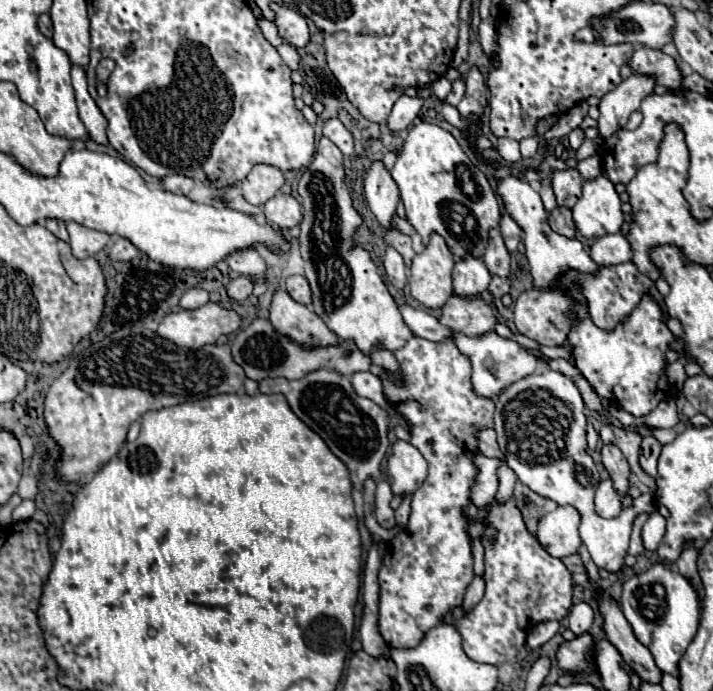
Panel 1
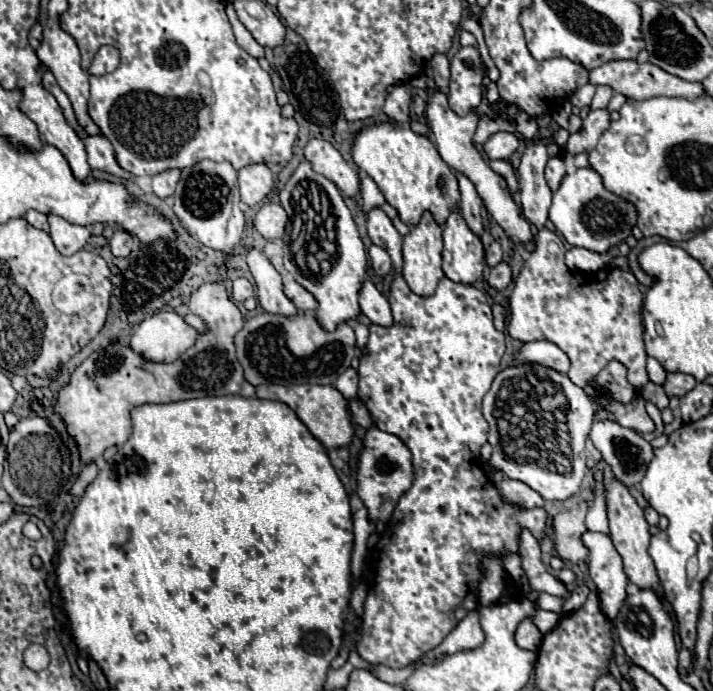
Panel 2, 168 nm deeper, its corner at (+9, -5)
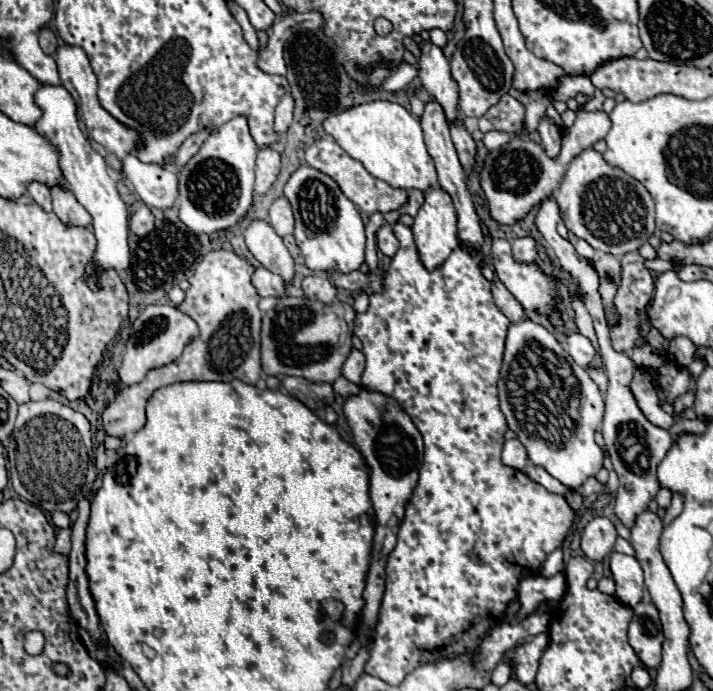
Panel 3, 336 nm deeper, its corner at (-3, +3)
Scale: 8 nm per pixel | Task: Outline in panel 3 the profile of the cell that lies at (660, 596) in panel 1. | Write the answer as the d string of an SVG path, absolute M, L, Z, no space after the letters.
M654 604L634 606L634 618L628 628L628 642L646 668L658 668L662 660L662 626Z

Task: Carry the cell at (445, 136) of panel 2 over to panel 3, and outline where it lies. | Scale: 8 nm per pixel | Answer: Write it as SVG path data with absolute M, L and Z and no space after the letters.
M432 42L420 44L420 58L416 60L418 78L424 88L442 104L448 120L458 118L458 90L450 76L450 62L444 58L442 50Z

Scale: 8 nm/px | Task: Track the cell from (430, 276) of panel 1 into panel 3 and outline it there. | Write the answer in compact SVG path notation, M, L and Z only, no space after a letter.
M440 186L428 188L424 192L424 204L420 206L418 214L414 216L414 224L412 224L414 242L418 246L420 260L428 270L438 268L450 256L450 252L458 246L458 226L456 224L458 224L456 208L454 208L448 192L440 190Z

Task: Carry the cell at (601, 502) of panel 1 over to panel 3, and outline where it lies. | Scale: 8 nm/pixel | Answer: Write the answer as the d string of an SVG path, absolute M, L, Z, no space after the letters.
M598 516L586 524L580 538L580 548L586 554L586 558L602 562L612 552L616 536L618 534L614 524L608 518Z

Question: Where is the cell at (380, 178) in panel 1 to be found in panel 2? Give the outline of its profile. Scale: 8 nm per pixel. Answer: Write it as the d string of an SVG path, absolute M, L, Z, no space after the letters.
M372 208L366 216L366 226L370 240L390 254L398 274L388 298L394 326L370 326L366 356L360 358L358 368L358 398L368 406L380 430L398 436L408 446L416 478L412 488L394 508L392 516L396 522L388 522L374 548L372 576L362 616L362 640L356 644L356 650L372 664L404 668L434 650L446 634L476 608L477 587L483 576L480 558L484 554L500 556L502 552L516 552L520 528L528 528L540 538L548 518L542 508L516 510L502 502L498 490L482 470L480 446L486 444L488 438L488 424L482 416L482 398L500 372L500 360L504 356L504 334L494 328L494 316L486 294L474 286L442 278L434 296L416 296L400 276L402 236L392 226L388 214L382 208Z

